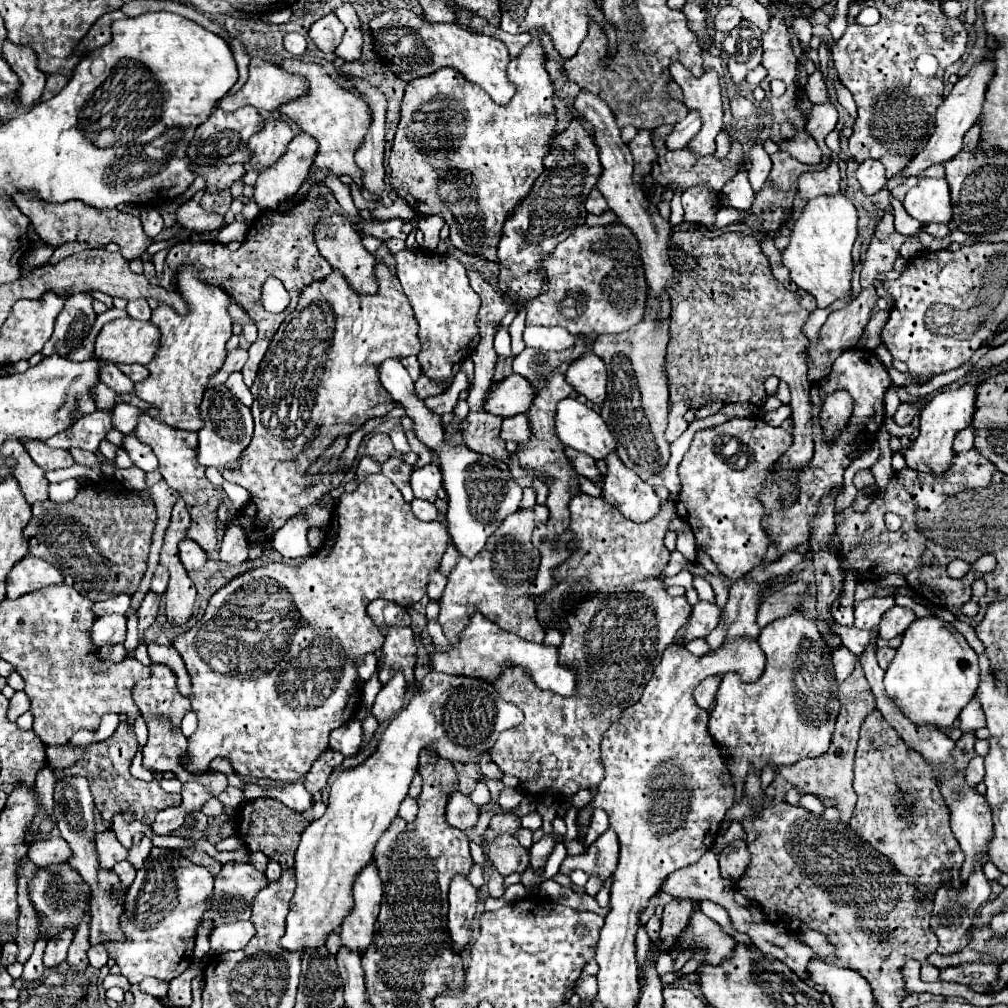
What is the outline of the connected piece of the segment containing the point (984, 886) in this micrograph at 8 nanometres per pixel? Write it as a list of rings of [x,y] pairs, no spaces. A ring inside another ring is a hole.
[[[976,867],[976,871],[964,883],[962,891],[954,891],[948,885],[942,885],[942,889],[936,891],[930,925],[932,925],[934,933],[938,935],[938,941],[940,941],[938,953],[940,955],[952,955],[952,953],[960,953],[962,949],[966,949],[966,945],[972,939],[972,935],[968,935],[968,931],[972,929],[972,921],[978,915],[978,909],[988,901],[988,897],[990,897],[990,883],[980,867]]]

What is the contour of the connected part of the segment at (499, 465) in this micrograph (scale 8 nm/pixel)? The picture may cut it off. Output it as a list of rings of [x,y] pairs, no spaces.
[[[388,359],[380,367],[380,381],[384,389],[392,395],[396,403],[400,403],[406,411],[406,417],[414,423],[414,435],[418,441],[422,441],[432,453],[438,455],[440,471],[442,471],[442,487],[448,497],[448,511],[446,511],[446,529],[450,535],[452,545],[468,559],[474,559],[478,555],[488,537],[502,525],[502,521],[520,509],[522,489],[518,483],[514,483],[510,469],[506,463],[490,459],[488,455],[478,455],[470,451],[464,445],[452,445],[446,439],[444,425],[440,423],[440,417],[424,407],[424,401],[418,399],[414,391],[414,381],[410,379],[408,371],[402,367],[400,361]]]

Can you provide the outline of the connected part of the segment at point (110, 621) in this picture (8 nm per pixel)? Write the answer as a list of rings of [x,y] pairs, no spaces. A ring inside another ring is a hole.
[[[102,615],[90,627],[90,639],[100,649],[102,645],[110,643],[124,643],[126,639],[126,617],[124,615]]]

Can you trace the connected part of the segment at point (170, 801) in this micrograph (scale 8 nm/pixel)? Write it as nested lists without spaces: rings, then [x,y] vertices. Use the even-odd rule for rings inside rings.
[[[120,723],[112,737],[84,747],[82,757],[76,759],[74,765],[70,765],[66,769],[54,769],[54,777],[58,781],[66,779],[66,777],[74,777],[74,775],[76,777],[86,777],[88,783],[90,783],[94,805],[100,811],[106,829],[112,829],[114,815],[122,815],[126,811],[132,813],[144,825],[152,825],[158,811],[162,811],[166,807],[172,807],[172,805],[180,805],[182,799],[180,799],[178,793],[166,793],[156,781],[146,783],[146,781],[132,779],[130,765],[132,765],[132,759],[134,759],[136,751],[138,751],[138,741],[136,741],[136,735],[134,735],[134,727],[128,725],[128,723]]]

